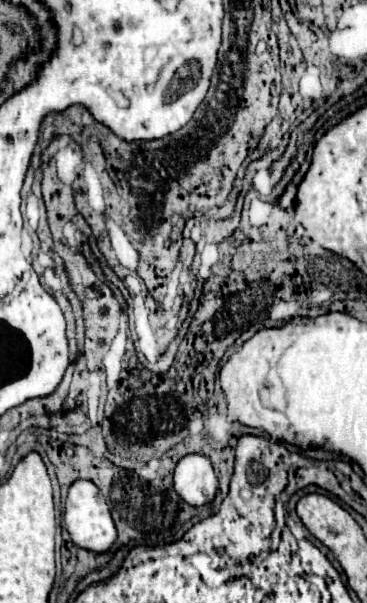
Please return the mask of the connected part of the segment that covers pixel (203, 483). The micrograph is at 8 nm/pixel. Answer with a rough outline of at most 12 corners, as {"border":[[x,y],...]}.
{"border":[[186,455],[174,491],[194,507],[212,503],[218,477],[204,455]]}

